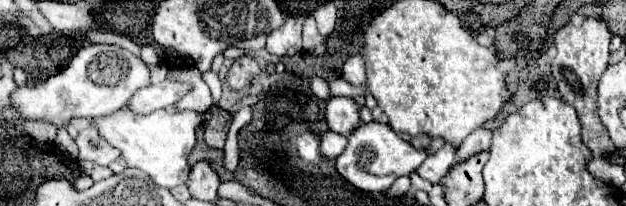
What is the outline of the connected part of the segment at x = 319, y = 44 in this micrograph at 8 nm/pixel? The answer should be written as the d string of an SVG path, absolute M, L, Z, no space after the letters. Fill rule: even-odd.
M308 16L308 18L306 18L302 36L304 36L304 50L306 50L306 52L316 54L316 56L318 56L318 54L324 54L326 38L324 38L324 36L320 36L320 32L316 30L316 22L314 22L314 18L312 18L312 16Z

